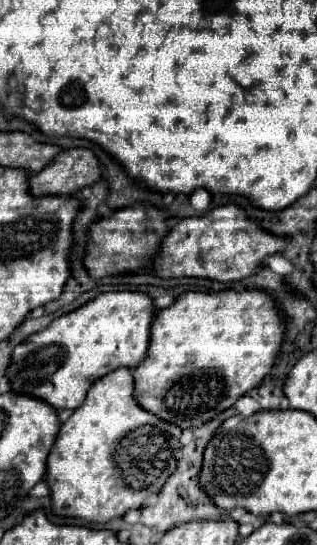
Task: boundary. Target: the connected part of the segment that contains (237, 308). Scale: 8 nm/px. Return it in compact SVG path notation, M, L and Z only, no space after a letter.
M266 291L182 293L152 321L146 359L132 371L134 399L144 411L180 429L200 427L264 381L282 335L282 319Z

